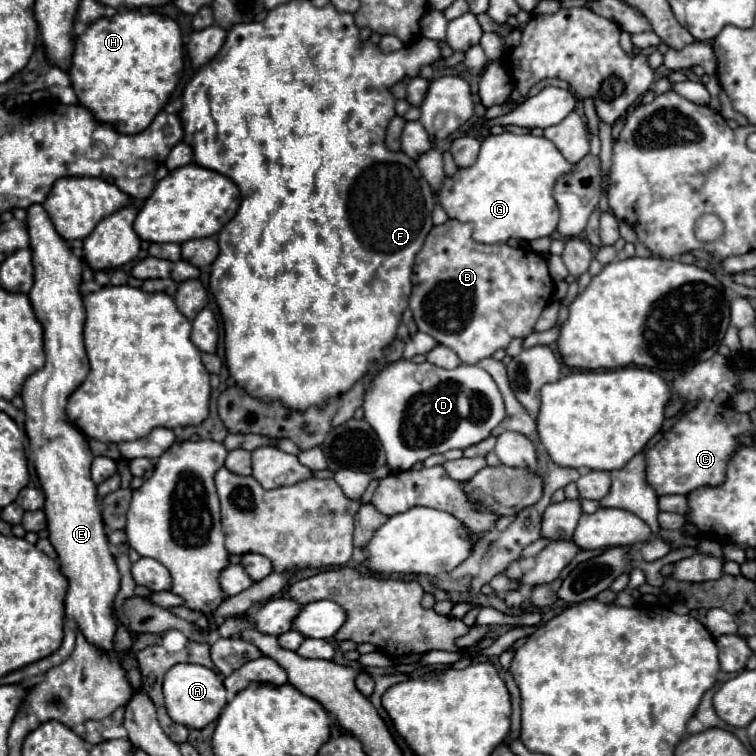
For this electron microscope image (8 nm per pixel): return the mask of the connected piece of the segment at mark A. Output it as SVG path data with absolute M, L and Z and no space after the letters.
M180 663L168 669L164 677L164 701L172 721L186 725L190 729L202 729L208 723L216 721L220 711L226 707L226 689L224 689L222 677L212 669L202 665Z

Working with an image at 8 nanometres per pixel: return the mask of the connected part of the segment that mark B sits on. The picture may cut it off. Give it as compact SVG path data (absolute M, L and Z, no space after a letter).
M448 219L446 223L432 227L422 251L416 255L412 269L410 309L420 331L454 349L462 363L478 363L480 359L494 355L494 351L506 349L514 337L530 335L542 309L548 305L552 291L554 281L542 255L530 249L510 247L506 243L482 245L472 239L470 225L458 219Z

